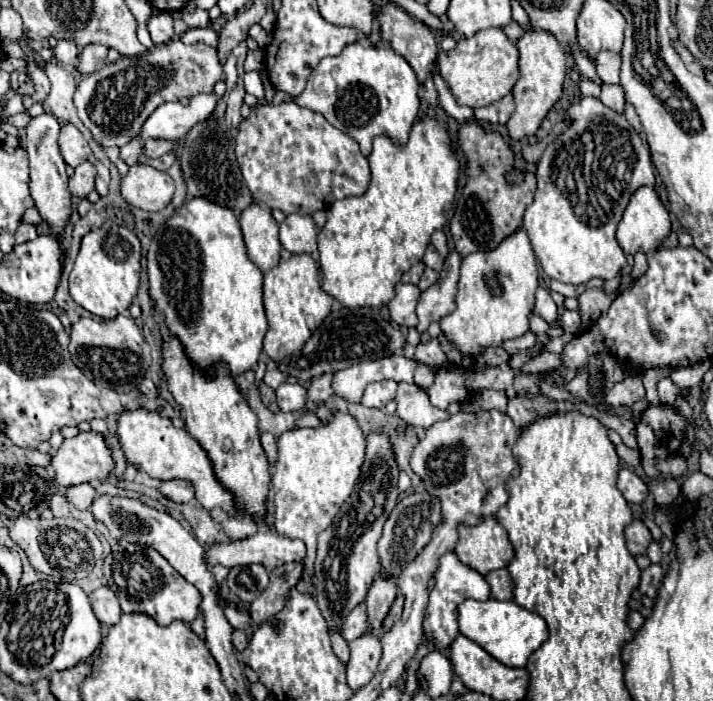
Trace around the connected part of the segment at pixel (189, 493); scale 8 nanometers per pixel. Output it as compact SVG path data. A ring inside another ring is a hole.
M167 480L167 482L161 482L159 484L159 492L165 498L169 498L171 502L177 502L177 504L189 502L195 496L191 482L185 482L185 480Z

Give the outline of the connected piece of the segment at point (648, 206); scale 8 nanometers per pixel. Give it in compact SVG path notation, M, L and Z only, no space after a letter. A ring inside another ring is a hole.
M641 186L629 200L623 218L617 226L617 242L623 248L625 254L637 254L637 252L653 252L671 232L671 218L661 202L657 190L653 186Z

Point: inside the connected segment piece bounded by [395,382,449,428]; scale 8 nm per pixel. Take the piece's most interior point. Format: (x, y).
(413, 405)

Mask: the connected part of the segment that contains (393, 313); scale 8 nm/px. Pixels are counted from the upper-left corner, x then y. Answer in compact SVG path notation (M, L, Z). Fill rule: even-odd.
M399 282L395 286L395 296L387 304L389 306L389 316L393 322L399 326L417 326L417 316L415 316L415 306L419 300L421 290L413 284L403 284Z

